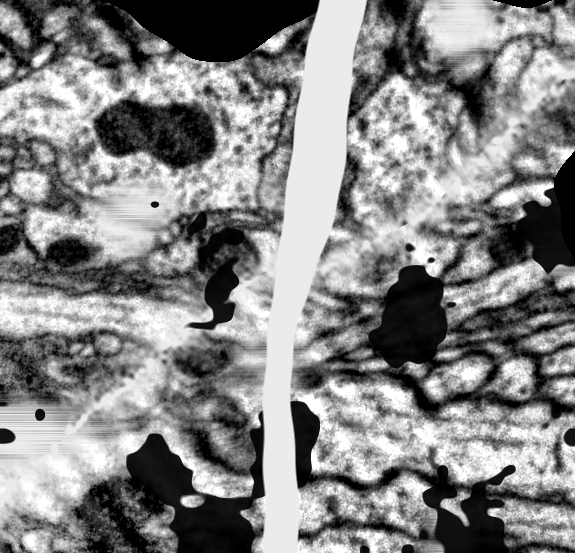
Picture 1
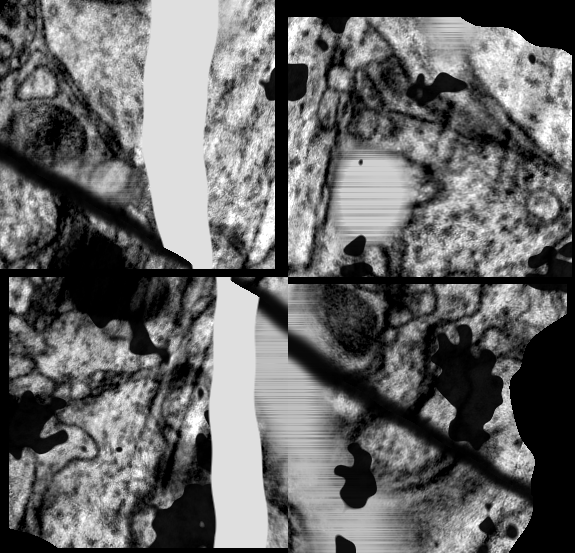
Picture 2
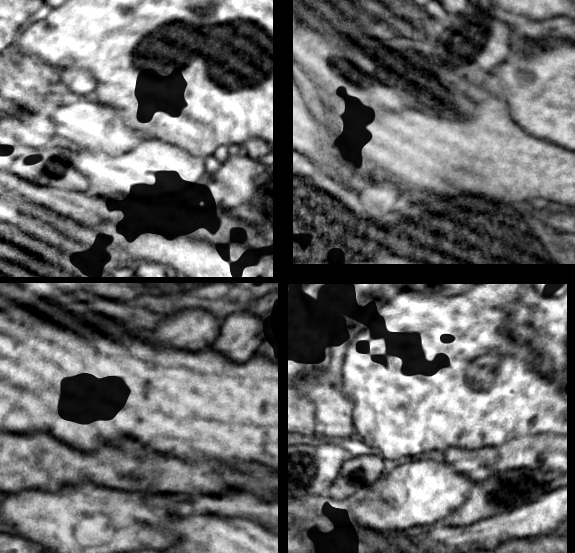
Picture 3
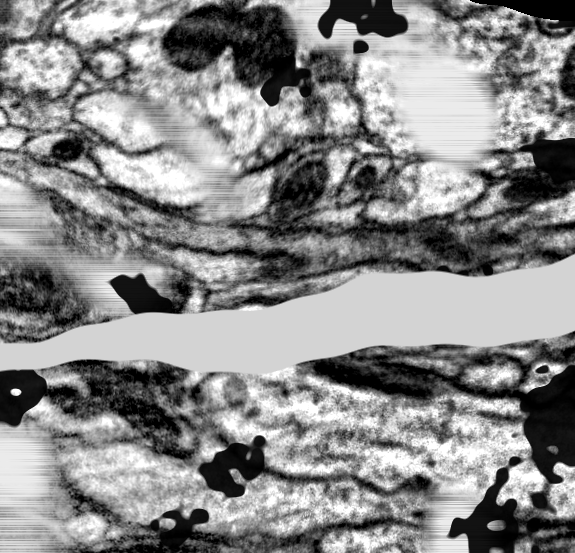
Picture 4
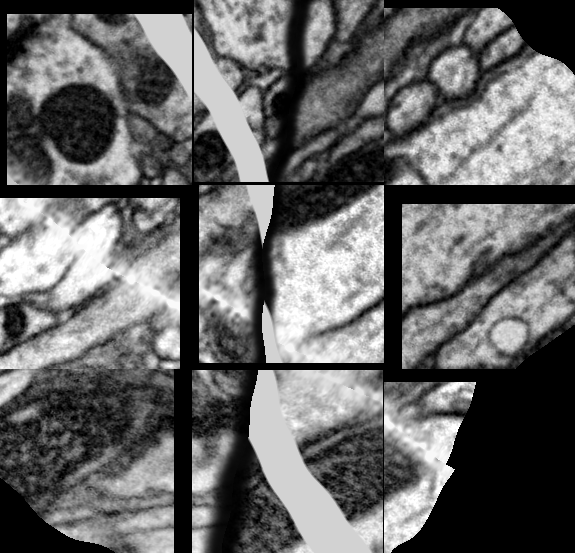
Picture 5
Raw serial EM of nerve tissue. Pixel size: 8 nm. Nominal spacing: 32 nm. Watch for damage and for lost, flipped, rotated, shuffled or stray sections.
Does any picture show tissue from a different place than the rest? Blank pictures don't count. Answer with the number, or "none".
2

